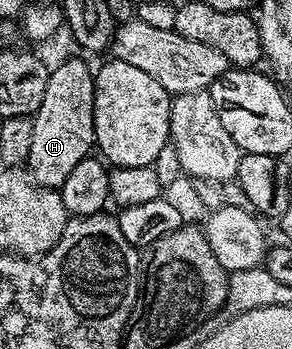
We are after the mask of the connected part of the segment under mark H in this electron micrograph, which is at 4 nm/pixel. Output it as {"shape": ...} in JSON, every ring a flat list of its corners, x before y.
{"shape":[[73,57,54,68,49,74,47,95,39,103,33,114,31,131,31,151,27,162,27,172,37,184,45,189,60,190,61,185,71,175,71,170,84,157,90,156,95,145,93,136,93,83,94,70,79,58]]}

